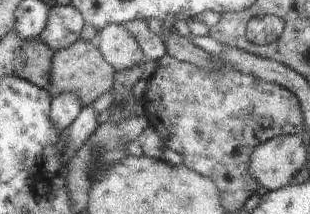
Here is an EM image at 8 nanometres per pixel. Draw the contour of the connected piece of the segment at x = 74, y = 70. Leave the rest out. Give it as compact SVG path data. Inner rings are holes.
M80 38L76 43L66 47L66 49L55 50L52 54L50 68L50 83L47 91L51 97L76 91L82 103L92 104L100 95L111 91L114 87L114 67L108 63L98 46L94 45L90 39Z

